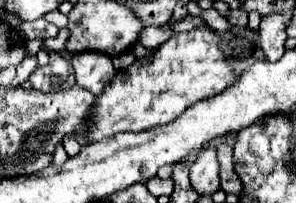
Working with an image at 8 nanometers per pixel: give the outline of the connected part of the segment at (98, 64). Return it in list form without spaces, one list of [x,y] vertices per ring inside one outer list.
[[[80,52],[72,58],[72,68],[76,72],[78,86],[90,90],[94,96],[100,96],[104,86],[116,74],[112,66],[112,56],[102,52]]]

